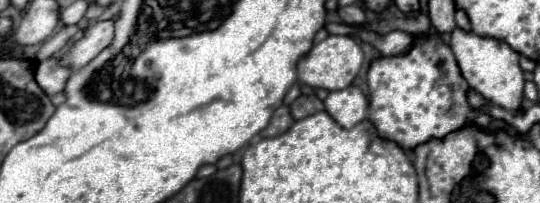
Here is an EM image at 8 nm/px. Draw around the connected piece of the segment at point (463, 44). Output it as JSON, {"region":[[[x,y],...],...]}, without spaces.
{"region":[[[456,27],[450,33],[450,47],[460,63],[464,79],[470,83],[474,91],[478,91],[490,103],[504,107],[508,111],[518,111],[522,105],[522,91],[524,91],[524,71],[518,65],[520,55],[506,43],[494,37],[480,37],[472,31],[464,31]]]}

